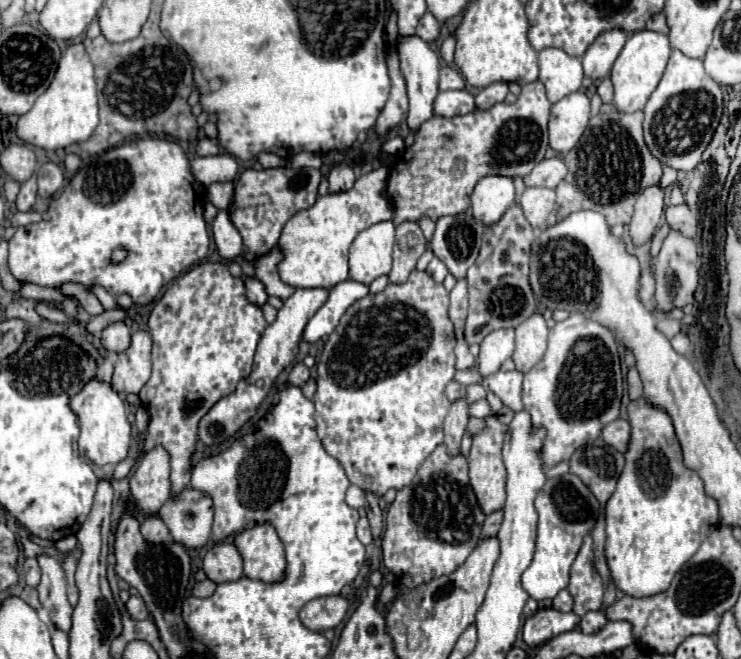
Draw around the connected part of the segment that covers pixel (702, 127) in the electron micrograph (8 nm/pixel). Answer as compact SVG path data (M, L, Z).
M672 50L666 72L644 108L644 138L652 154L674 170L692 170L712 140L722 116L722 88L702 66L702 60Z

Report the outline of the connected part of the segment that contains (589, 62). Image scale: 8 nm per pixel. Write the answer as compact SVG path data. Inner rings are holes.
M612 28L612 32L602 32L582 56L584 74L592 80L602 80L610 74L612 64L626 44L628 34L620 32L620 28Z

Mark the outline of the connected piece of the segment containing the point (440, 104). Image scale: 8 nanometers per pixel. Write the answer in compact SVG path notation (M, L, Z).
M448 90L440 92L436 102L434 102L434 112L436 116L458 116L458 114L468 114L472 112L474 106L474 96L468 90Z

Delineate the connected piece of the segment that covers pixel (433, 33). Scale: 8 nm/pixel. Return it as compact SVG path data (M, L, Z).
M426 12L426 14L422 16L418 28L416 28L416 34L418 34L424 42L434 42L434 40L440 36L440 24L438 24L438 20L436 20L430 12Z

